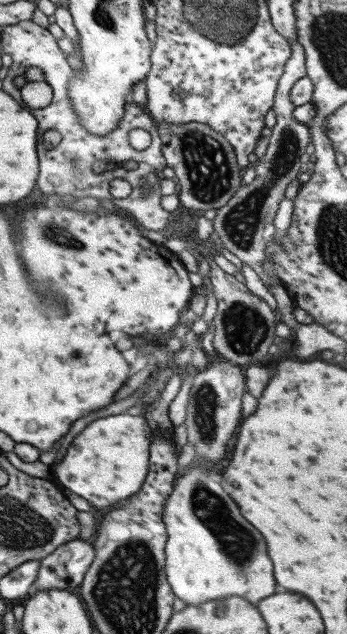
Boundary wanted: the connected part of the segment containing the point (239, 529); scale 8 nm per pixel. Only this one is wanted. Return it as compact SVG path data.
M193 461L181 474L177 474L172 490L164 502L162 519L166 526L165 574L172 594L188 606L200 606L210 600L220 600L224 596L242 596L246 602L256 604L260 598L274 594L272 564L266 556L266 544L258 530L254 530L238 512L236 504L222 492L220 476L202 468Z

